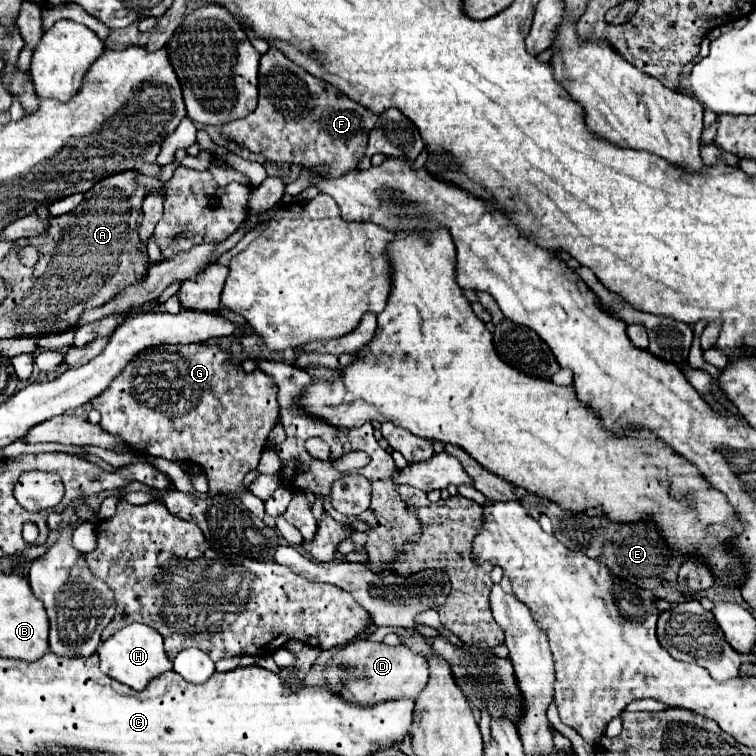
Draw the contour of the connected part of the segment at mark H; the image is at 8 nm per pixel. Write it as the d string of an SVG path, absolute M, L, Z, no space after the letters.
M139 622L127 624L119 632L115 632L111 638L101 642L97 648L97 654L101 660L103 674L107 674L135 690L143 690L151 678L155 678L161 672L171 670L171 660L167 658L167 654L163 650L161 634L145 624L139 624Z

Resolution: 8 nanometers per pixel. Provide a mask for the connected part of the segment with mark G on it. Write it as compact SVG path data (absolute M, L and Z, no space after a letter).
M187 344L187 346L159 346L159 348L149 348L143 350L141 354L137 354L127 366L125 370L109 384L109 388L105 392L101 392L97 398L93 398L93 408L101 412L101 426L103 430L107 430L109 434L115 434L117 438L121 438L129 448L133 448L135 452L141 454L151 454L151 456L161 456L167 460L181 460L181 462L191 462L197 464L201 468L205 468L207 480L209 480L209 494L217 496L217 494L245 494L249 492L249 488L243 484L243 476L257 468L259 458L263 454L263 448L267 446L267 436L273 430L273 426L279 422L279 406L277 406L277 386L275 382L263 374L259 368L255 368L251 374L247 374L239 364L229 364L227 362L229 354L223 352L219 346L203 346L203 344Z

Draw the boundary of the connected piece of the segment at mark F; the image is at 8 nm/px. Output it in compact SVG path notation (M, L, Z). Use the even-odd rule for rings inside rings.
M269 48L259 66L259 106L245 118L221 128L221 136L273 162L301 164L305 168L337 178L355 170L367 150L367 138L377 114L347 98L341 90L311 76L287 60L279 50Z

